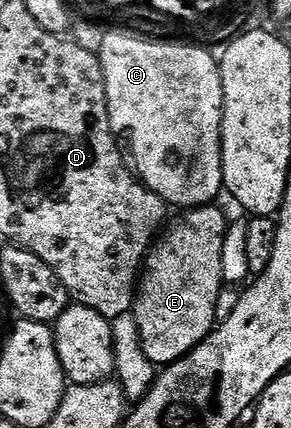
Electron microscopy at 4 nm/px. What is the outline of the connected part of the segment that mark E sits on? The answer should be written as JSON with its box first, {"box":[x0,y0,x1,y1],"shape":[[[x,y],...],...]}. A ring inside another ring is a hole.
{"box":[134,206,230,366],"shape":[[[201,206],[185,211],[184,217],[159,237],[158,243],[146,257],[142,279],[134,297],[134,313],[138,330],[141,332],[142,350],[155,366],[167,366],[176,360],[184,359],[192,349],[197,348],[206,339],[217,323],[216,303],[223,281],[222,246],[230,220],[229,217],[224,217],[222,209],[216,207]]]}

